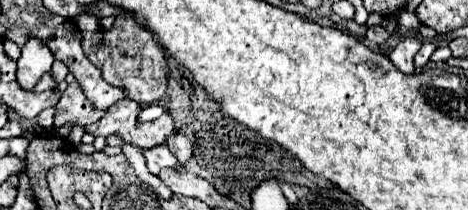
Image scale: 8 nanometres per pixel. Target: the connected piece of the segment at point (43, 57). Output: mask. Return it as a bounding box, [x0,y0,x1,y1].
[17,39,55,89]

